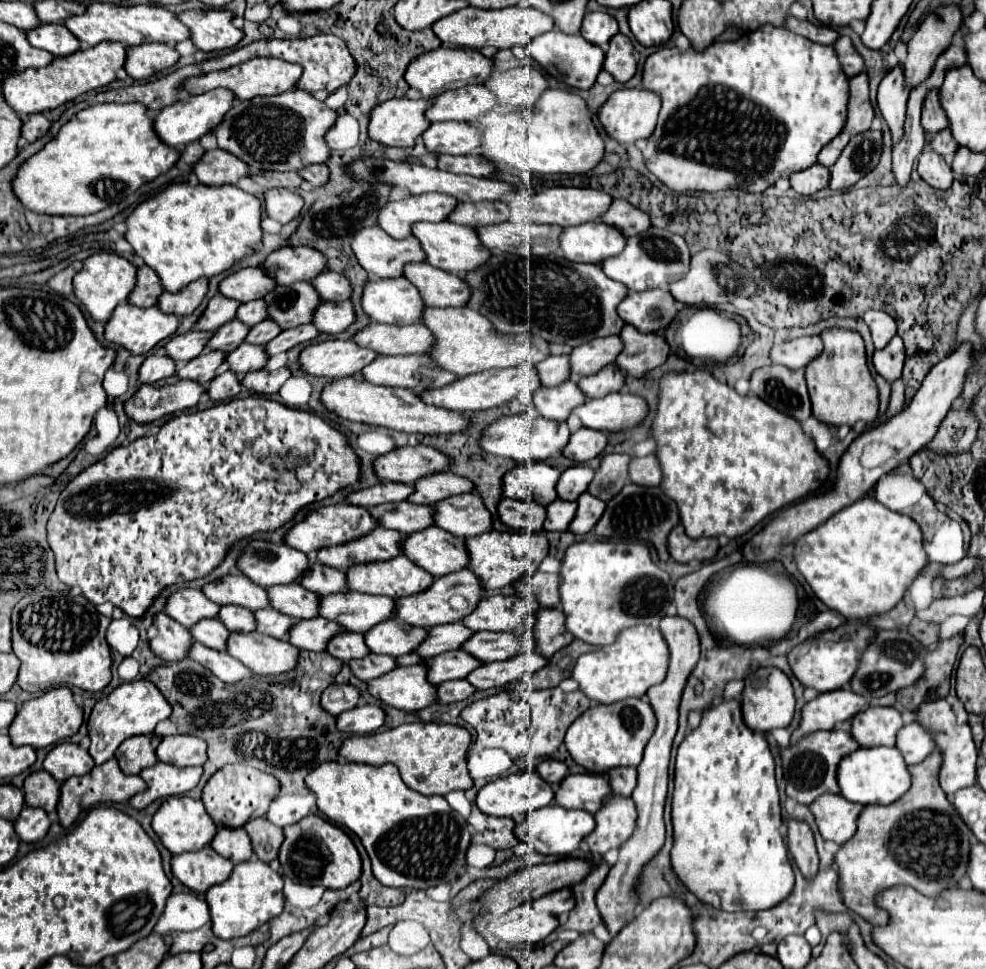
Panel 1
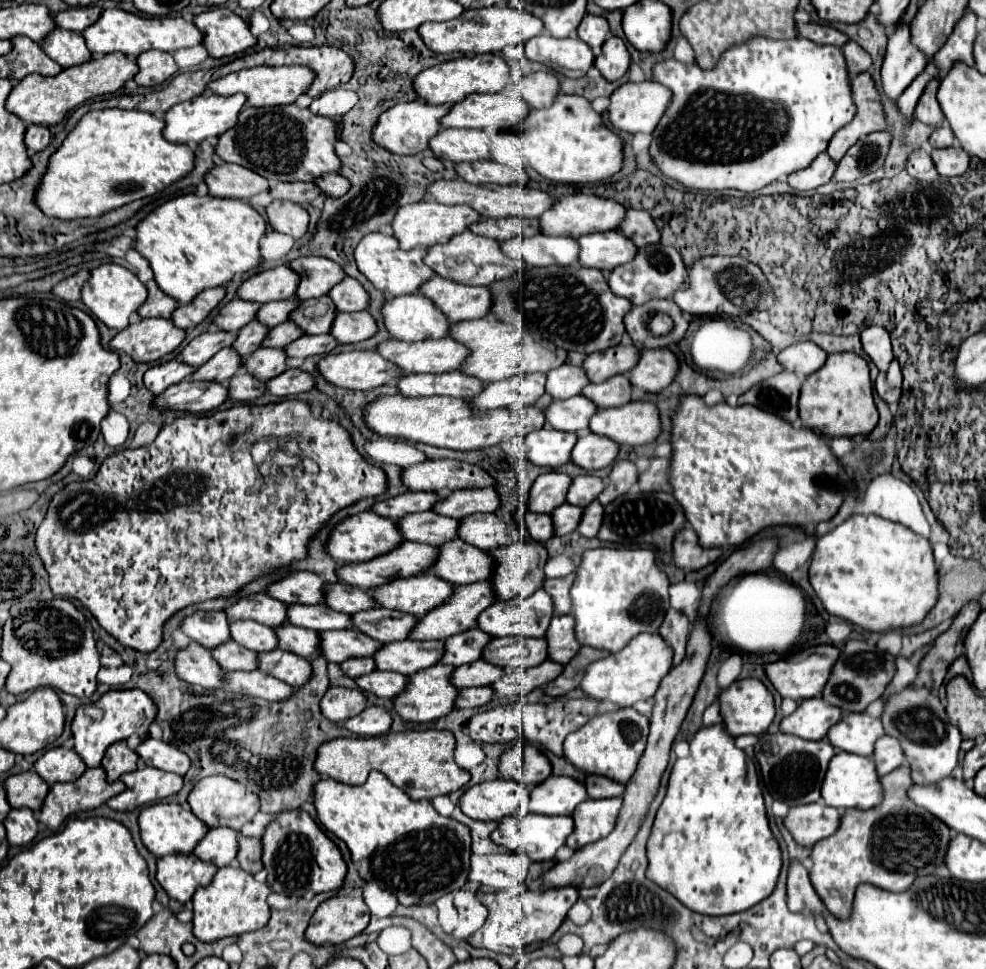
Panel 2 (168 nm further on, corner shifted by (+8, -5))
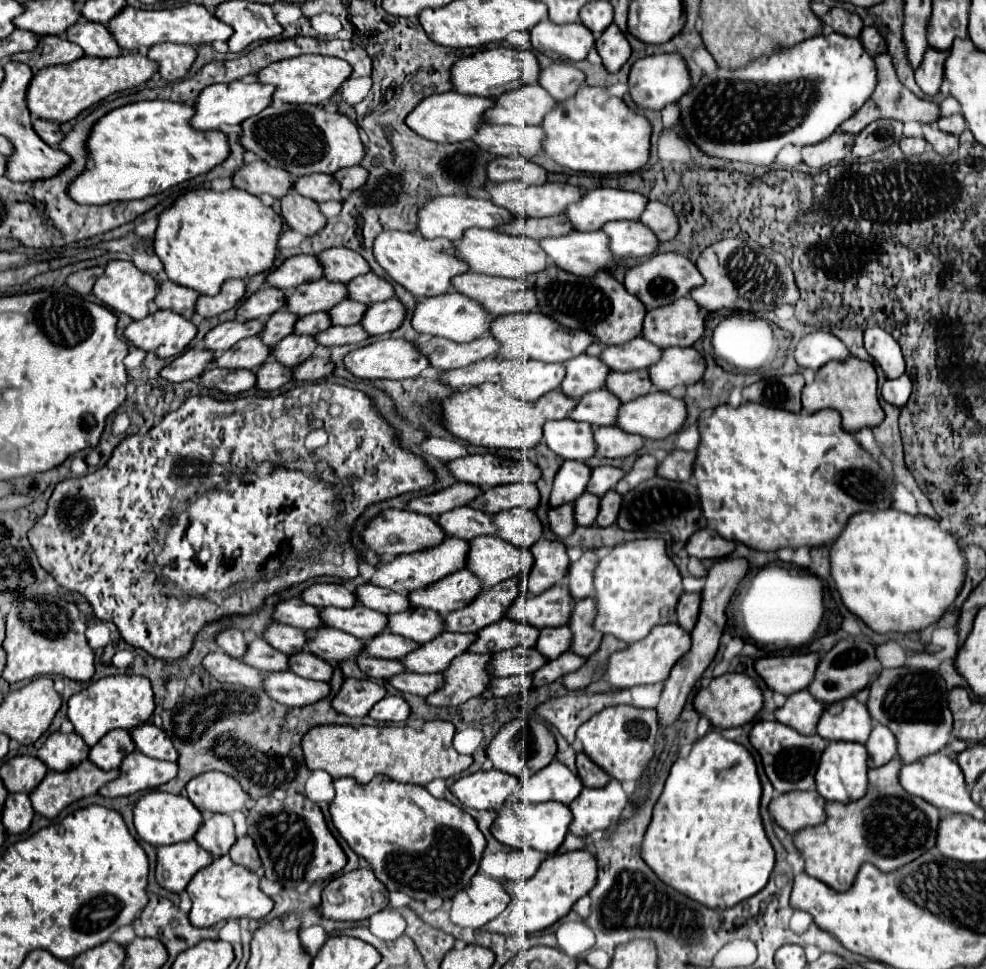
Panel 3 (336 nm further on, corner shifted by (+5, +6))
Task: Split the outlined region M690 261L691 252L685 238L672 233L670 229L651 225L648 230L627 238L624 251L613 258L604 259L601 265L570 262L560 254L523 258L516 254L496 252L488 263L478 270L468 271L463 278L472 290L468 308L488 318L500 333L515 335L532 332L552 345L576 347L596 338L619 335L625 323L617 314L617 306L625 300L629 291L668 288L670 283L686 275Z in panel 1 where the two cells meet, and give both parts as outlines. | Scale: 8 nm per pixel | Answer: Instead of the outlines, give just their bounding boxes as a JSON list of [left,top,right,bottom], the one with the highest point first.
[[601,225,691,292],[463,252,629,347]]

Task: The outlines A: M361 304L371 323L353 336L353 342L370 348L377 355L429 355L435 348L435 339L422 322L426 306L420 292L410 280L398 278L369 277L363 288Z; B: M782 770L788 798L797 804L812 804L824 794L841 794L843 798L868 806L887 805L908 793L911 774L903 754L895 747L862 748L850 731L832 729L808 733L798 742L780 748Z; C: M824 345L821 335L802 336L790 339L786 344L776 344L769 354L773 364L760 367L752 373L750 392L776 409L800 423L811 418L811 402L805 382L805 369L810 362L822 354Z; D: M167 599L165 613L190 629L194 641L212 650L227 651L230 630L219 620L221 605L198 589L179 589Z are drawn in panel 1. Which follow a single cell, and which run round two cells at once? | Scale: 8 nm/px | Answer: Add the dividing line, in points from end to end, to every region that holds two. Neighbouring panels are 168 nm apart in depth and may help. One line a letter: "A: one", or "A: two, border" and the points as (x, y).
A: two, border (371, 321), (389, 324), (410, 324), (421, 321)
B: two, border (858, 746), (854, 751), (848, 753), (835, 769), (835, 779), (840, 793)
C: two, border (772, 364), (786, 365), (791, 368), (802, 367), (804, 369)
D: two, border (218, 618), (200, 619), (189, 628)

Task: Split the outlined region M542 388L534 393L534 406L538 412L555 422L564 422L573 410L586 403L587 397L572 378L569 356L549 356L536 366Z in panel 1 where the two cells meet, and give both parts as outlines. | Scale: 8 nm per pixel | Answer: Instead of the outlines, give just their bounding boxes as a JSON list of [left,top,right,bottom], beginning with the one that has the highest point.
[[536,356,572,387],[534,378,587,422]]

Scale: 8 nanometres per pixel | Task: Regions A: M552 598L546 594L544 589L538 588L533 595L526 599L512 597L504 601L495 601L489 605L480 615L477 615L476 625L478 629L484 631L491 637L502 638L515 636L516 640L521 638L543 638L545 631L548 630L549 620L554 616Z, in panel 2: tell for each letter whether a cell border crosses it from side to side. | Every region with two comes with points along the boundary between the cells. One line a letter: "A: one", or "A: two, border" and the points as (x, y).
A: one

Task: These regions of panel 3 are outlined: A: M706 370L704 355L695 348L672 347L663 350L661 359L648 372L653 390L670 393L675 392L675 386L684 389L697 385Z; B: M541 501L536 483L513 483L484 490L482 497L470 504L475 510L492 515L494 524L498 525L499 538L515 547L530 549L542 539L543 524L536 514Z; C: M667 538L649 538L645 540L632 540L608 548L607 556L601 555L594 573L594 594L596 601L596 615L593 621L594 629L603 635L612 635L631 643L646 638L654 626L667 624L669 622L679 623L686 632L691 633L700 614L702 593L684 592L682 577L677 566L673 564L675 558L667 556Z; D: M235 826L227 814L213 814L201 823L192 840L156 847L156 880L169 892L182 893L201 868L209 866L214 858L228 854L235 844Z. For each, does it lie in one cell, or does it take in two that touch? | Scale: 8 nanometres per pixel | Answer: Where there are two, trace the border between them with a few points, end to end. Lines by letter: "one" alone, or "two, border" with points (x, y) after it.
A: one
B: two, border (535, 511), (522, 507), (513, 507), (510, 510), (498, 511), (492, 515)
C: two, border (684, 592), (676, 603), (676, 621)
D: two, border (193, 839), (200, 847), (206, 849), (214, 857)

